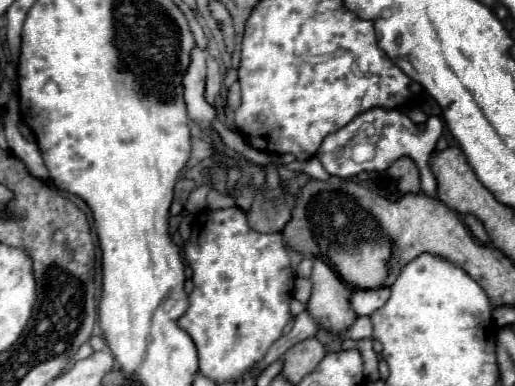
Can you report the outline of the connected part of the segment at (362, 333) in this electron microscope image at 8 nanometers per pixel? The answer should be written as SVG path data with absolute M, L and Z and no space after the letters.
M357 317L355 323L341 333L341 337L343 337L343 339L359 341L359 339L371 339L371 333L373 333L371 319L369 319L369 317Z

